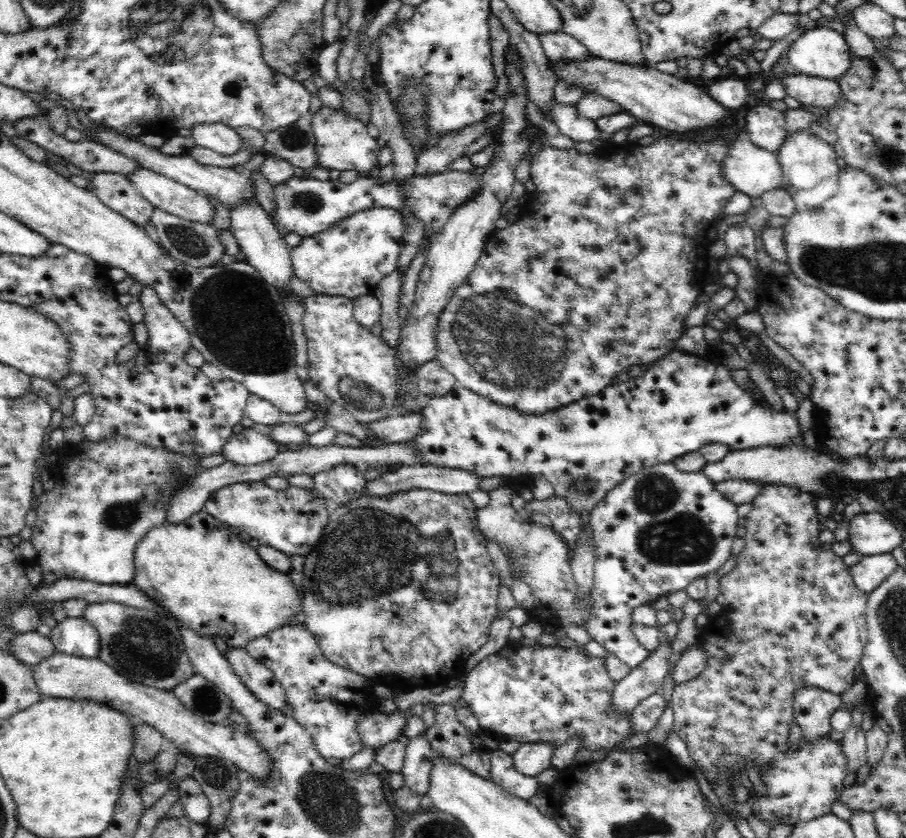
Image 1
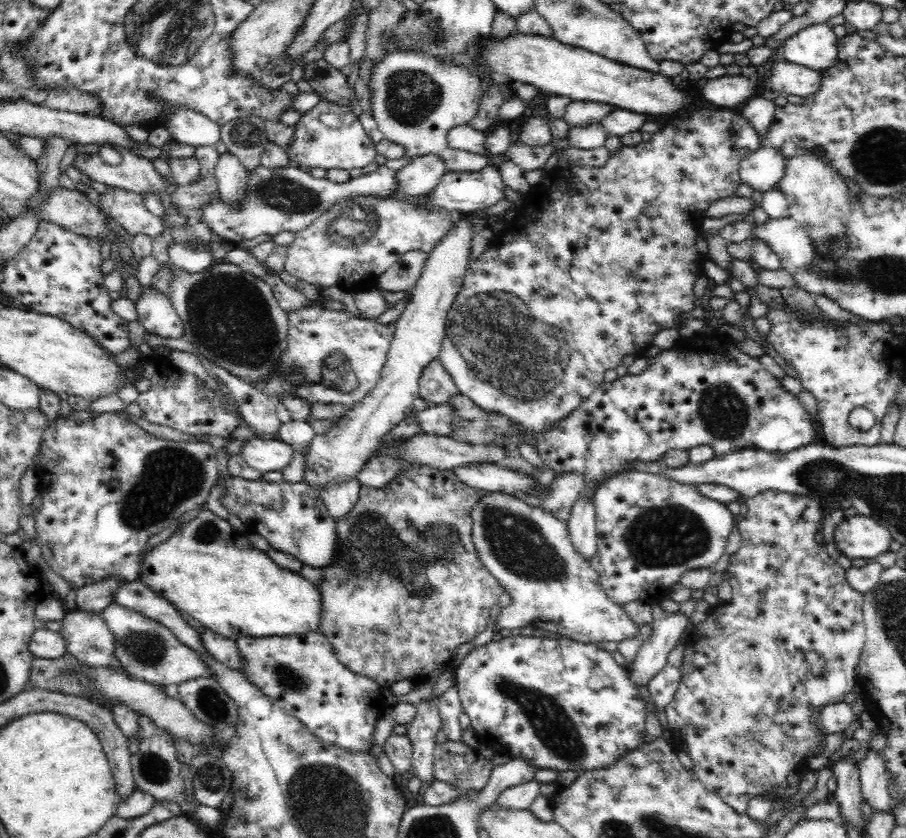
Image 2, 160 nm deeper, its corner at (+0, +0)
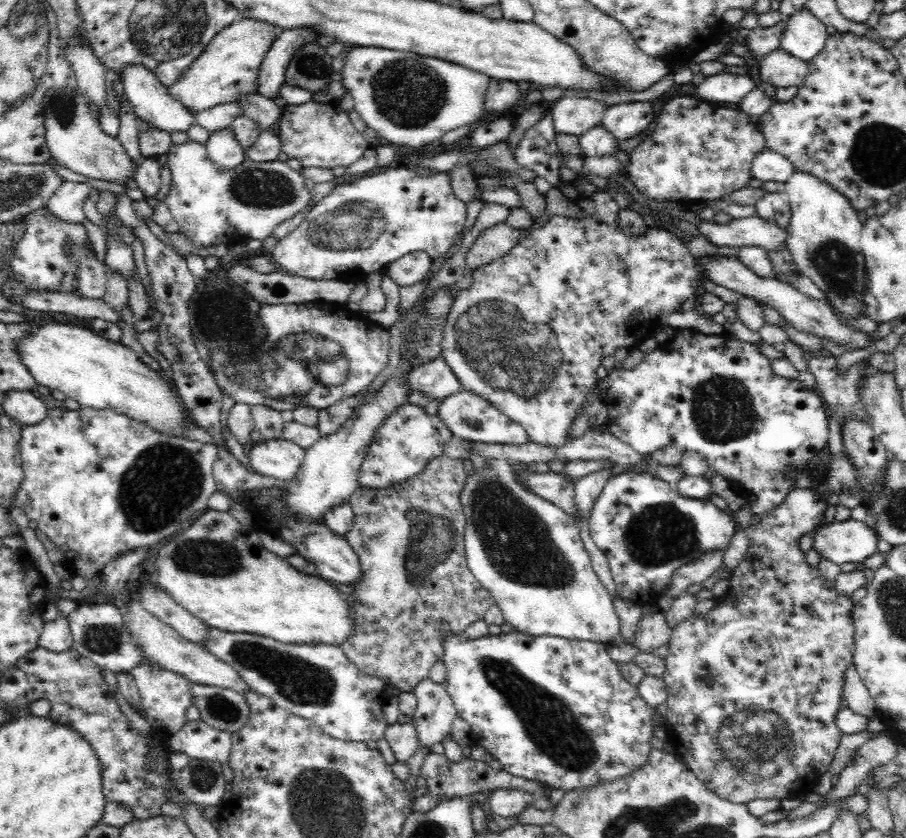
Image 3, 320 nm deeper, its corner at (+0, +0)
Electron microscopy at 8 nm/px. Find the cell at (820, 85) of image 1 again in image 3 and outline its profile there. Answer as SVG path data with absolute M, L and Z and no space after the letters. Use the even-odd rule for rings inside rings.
M776 48L758 62L760 81L769 82L772 86L797 86L804 81L807 62L792 57L786 50Z

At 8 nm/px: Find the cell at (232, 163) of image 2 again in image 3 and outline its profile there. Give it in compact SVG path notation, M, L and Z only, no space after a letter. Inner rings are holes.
M232 126L210 132L205 143L210 160L220 170L230 170L245 160L244 148L232 131Z

